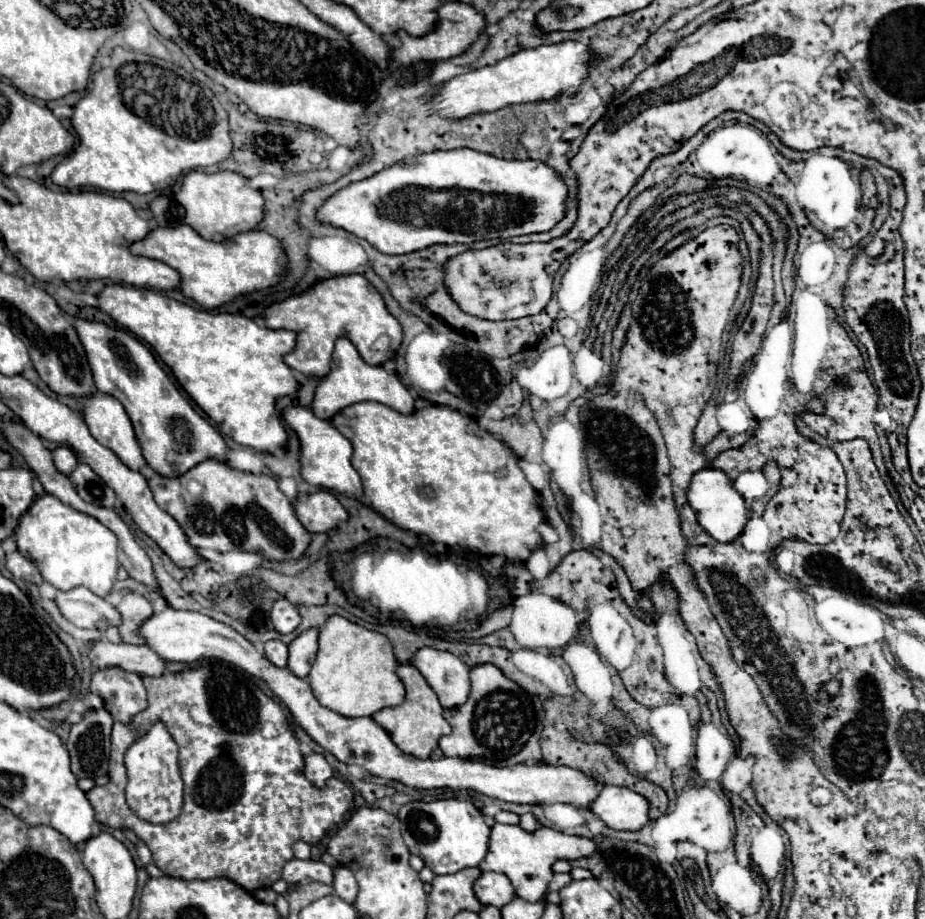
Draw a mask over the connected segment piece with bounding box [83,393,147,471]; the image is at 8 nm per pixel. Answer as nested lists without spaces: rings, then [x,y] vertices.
[[[95,393],[87,399],[83,399],[85,403],[85,411],[83,411],[83,417],[85,417],[85,423],[91,431],[91,435],[105,447],[109,447],[129,469],[133,471],[139,471],[141,467],[147,465],[145,457],[143,457],[143,451],[141,451],[141,445],[139,445],[139,439],[135,435],[135,429],[133,429],[133,423],[125,411],[125,407],[115,399],[115,397],[109,397],[109,395],[101,395],[101,393]]]

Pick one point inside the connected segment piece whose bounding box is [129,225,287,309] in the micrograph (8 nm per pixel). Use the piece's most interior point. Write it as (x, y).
(212, 273)

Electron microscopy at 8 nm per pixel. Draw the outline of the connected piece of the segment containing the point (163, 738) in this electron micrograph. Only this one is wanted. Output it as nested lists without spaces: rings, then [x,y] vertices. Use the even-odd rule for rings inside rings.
[[[161,723],[149,731],[149,741],[137,741],[125,753],[127,767],[127,803],[137,817],[151,823],[167,823],[181,813],[183,779],[177,765],[177,745]]]

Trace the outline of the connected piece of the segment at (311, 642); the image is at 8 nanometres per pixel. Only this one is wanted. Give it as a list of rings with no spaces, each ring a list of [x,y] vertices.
[[[307,629],[289,643],[287,667],[301,679],[307,677],[307,673],[313,665],[313,659],[317,655],[317,635],[319,635],[317,629]]]

